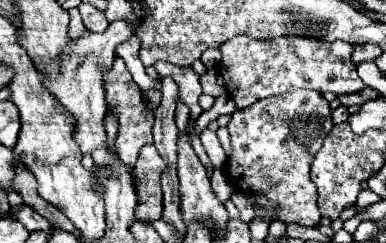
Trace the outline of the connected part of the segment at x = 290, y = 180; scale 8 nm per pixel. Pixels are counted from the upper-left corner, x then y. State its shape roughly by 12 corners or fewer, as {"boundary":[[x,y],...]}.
{"boundary":[[315,90],[233,112],[229,182],[317,226],[309,166],[331,128]]}

